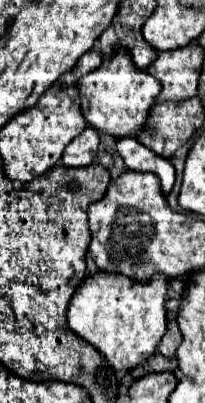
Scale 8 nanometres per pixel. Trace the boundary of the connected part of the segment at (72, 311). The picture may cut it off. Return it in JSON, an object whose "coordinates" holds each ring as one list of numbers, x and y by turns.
{"coordinates":[[97,272,89,276,73,294,67,320,69,328,99,350,113,370,133,370,157,352,157,346,165,334,165,298,167,278,155,274,151,282,133,282,123,274]]}

